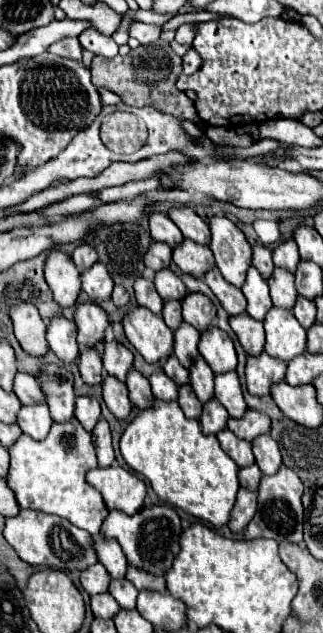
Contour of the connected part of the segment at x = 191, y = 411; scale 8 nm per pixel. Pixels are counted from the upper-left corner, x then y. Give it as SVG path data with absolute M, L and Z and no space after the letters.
M182 385L182 387L180 387L178 405L182 407L182 411L184 411L186 417L190 417L190 419L200 419L200 415L202 415L202 403L198 401L198 397L194 395L194 391L192 391L190 385Z

